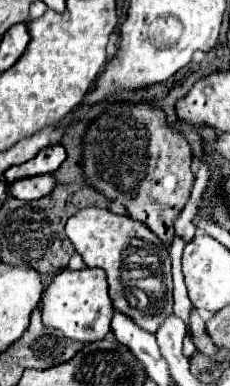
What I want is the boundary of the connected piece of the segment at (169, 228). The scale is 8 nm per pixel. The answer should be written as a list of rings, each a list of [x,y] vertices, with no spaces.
[[[105,102],[105,114],[95,120],[85,136],[85,154],[83,154],[83,170],[87,180],[99,190],[107,200],[121,202],[131,218],[141,220],[153,234],[157,234],[165,244],[173,238],[173,220],[177,220],[179,212],[189,200],[193,186],[191,172],[191,150],[187,140],[167,126],[165,114],[151,104],[117,104]]]

